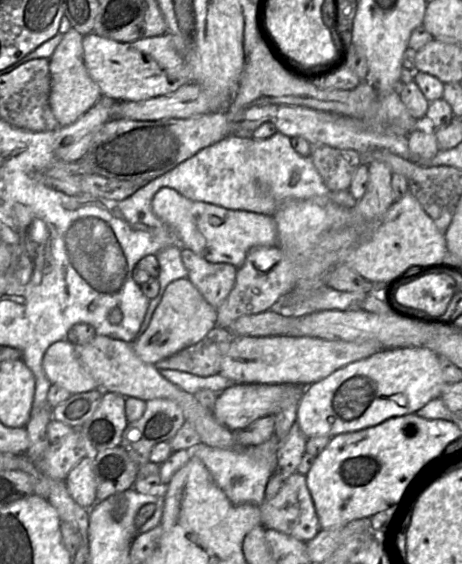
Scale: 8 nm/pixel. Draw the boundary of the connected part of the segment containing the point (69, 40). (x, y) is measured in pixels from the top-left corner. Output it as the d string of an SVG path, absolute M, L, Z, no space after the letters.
M70 28L49 59L51 90L49 104L59 126L75 122L101 98L102 93L98 84L90 77L83 60L83 44L78 31Z

